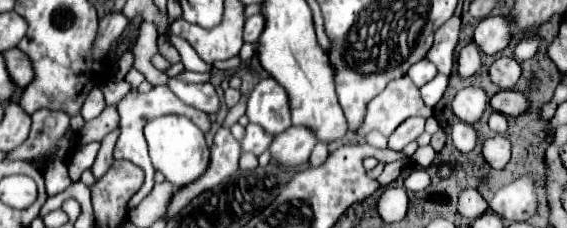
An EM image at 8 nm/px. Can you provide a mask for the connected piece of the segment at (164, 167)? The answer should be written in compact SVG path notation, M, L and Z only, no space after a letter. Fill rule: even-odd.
M163 115L149 121L145 127L145 139L149 143L149 157L153 167L161 171L175 189L197 181L197 177L201 177L201 173L205 173L209 165L209 147L205 143L205 137L201 129L187 117Z

